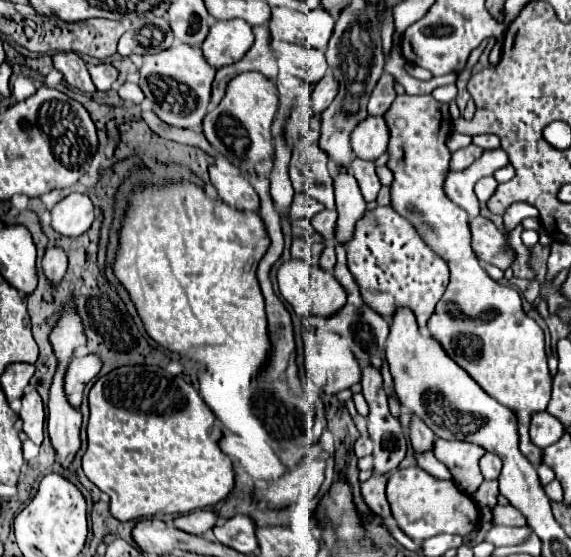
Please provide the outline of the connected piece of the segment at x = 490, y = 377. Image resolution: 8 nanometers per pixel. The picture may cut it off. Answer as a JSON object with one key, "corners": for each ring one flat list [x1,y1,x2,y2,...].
{"corners":[[398,95,386,110,384,118,390,128,390,158,386,166,394,174,394,182,390,186,390,206,416,228,428,248,436,252,450,268,448,288,436,304,432,320,428,320,428,330,454,362,460,362,460,366,464,366,464,370,468,370,468,374,472,374,472,378,476,378,476,382,480,382,492,398,516,414,520,452,534,466,538,466,542,450,530,442,528,426,530,416,546,410,550,402,552,378,544,354,544,332,524,314,520,294,510,286,494,282,484,272,480,262,470,256,474,252,470,248,468,214,470,218,478,216,474,186,480,178,492,176,498,168,506,166,508,156,498,148,486,150,482,158,462,172,448,174,451,159,451,152,446,146,446,136,450,132,448,104,436,102,431,95]]}

